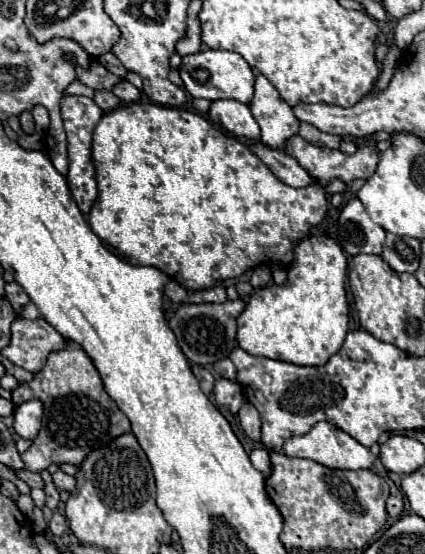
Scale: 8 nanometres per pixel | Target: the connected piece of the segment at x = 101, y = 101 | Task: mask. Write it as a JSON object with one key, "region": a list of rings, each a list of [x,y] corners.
{"region":[[[97,91],[97,101],[95,101],[105,113],[115,109],[119,105],[119,99],[111,91]]]}

